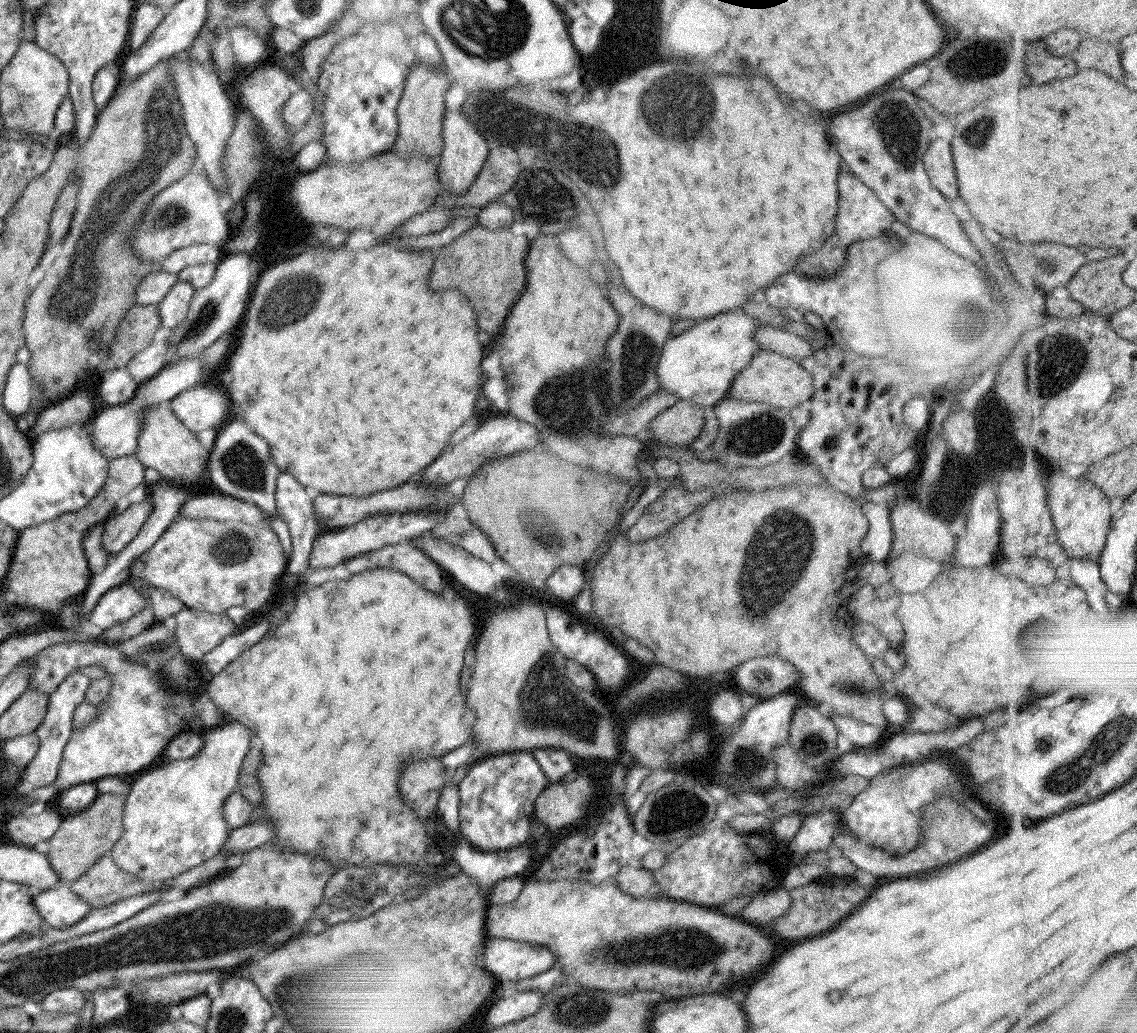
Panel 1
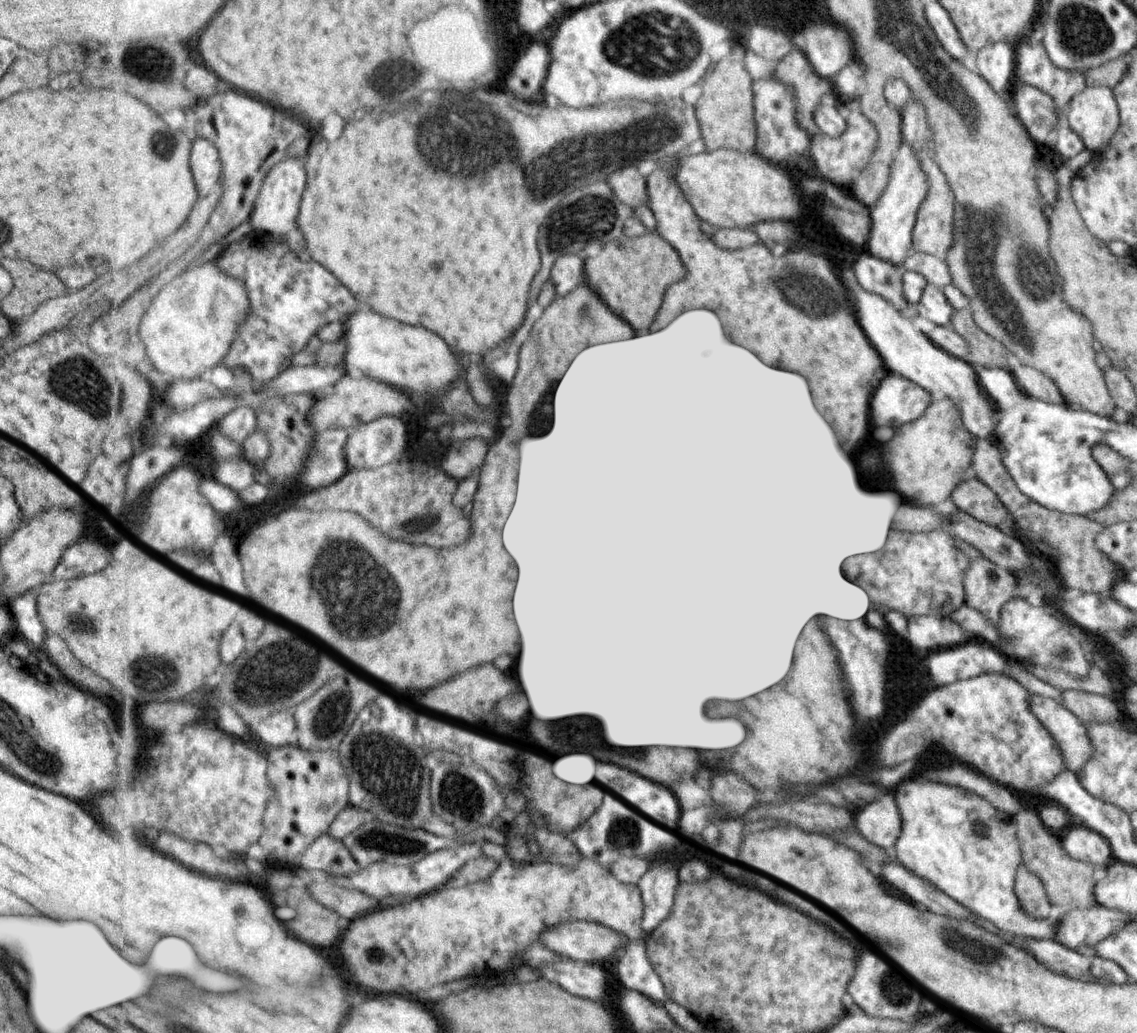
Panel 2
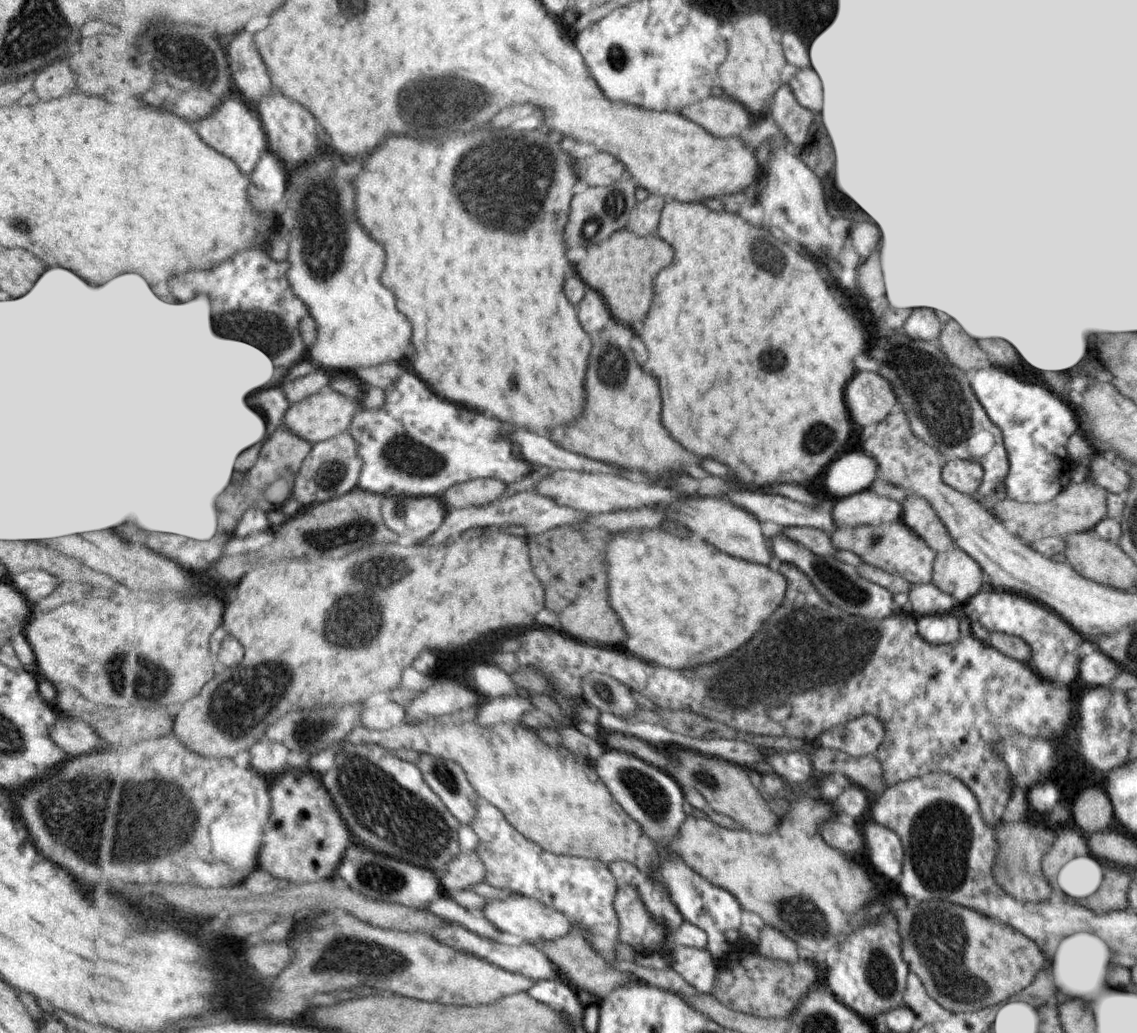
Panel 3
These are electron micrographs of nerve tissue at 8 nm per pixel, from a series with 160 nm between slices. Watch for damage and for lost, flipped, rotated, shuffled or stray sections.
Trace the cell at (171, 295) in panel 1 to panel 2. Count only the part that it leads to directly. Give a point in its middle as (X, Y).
(933, 305)

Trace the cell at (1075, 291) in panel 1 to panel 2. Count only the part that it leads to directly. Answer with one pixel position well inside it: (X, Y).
(33, 287)

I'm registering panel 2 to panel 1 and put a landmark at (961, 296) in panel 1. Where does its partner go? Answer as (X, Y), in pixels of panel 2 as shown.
(182, 309)

